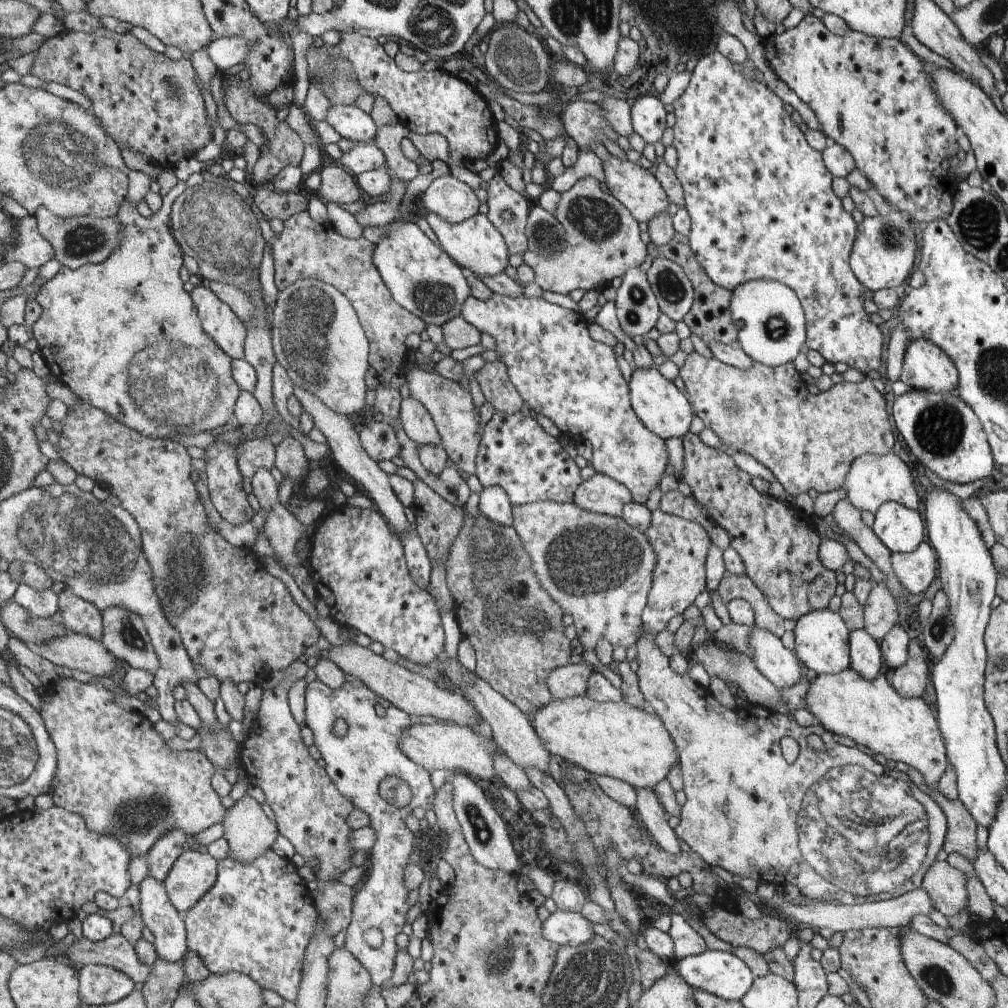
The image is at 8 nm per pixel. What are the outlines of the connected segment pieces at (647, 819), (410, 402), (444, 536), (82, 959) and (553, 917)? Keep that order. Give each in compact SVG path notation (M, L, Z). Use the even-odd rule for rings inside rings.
M636 787L635 790L637 791L635 810L644 830L666 852L671 855L680 854L680 844L674 832L673 821L660 804L656 793L650 787L644 789Z
M412 395L401 400L399 418L404 432L419 445L441 445L441 433L433 415Z
M417 480L414 483L417 490L416 506L412 507L416 518L417 532L420 535L422 544L425 546L429 559L432 563L440 563L446 566L445 562L449 557L449 550L458 536L464 520L464 508L453 505L436 494L425 482Z
M121 933L110 935L100 942L92 942L82 937L65 951L79 968L86 965L104 965L120 969L134 982L146 982L152 974L152 967L140 962L135 946Z
M557 910L551 913L542 930L545 937L557 945L577 947L588 944L595 937L592 926L581 912Z

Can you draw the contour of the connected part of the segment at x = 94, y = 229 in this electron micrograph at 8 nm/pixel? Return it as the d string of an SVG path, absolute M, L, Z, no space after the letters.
M46 207L38 208L34 216L37 218L37 227L46 239L52 243L56 251L56 259L60 264L76 270L88 263L104 262L121 243L119 232L123 221L113 217L61 217Z

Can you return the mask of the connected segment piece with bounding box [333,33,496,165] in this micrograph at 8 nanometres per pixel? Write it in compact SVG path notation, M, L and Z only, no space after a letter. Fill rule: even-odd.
M358 33L342 35L343 39L333 48L333 55L346 59L354 67L358 82L365 92L384 98L392 110L395 110L399 122L408 130L420 135L442 134L448 141L450 158L456 165L469 160L486 160L496 142L476 142L486 138L486 132L478 132L478 128L472 128L472 124L464 116L462 106L474 102L480 108L482 104L476 96L472 96L472 90L464 81L443 68L434 72L421 69L418 72L404 72L384 52L383 46L376 39Z

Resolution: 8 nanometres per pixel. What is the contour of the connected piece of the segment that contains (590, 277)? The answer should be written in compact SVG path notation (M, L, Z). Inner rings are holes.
M593 177L578 179L570 190L562 193L554 216L565 230L564 250L550 259L538 256L530 250L522 254L524 262L535 272L535 283L542 290L569 295L576 288L588 291L600 285L608 286L616 276L623 276L628 270L640 267L646 258L646 244L640 238L640 226L633 214L613 194L606 194L606 190L602 190L602 186Z

